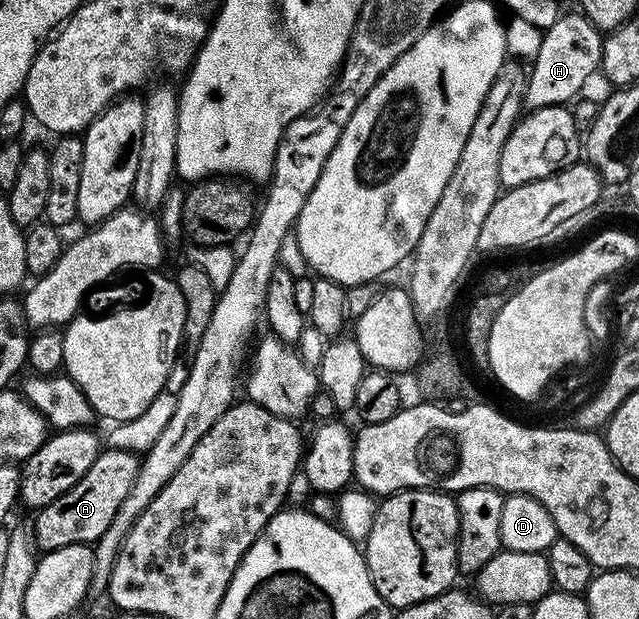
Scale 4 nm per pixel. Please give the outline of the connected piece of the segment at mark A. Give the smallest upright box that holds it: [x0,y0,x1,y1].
[34,448,140,551]

